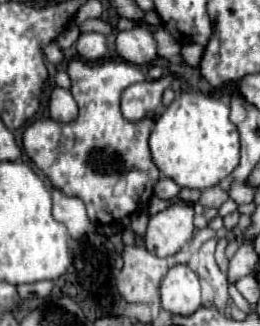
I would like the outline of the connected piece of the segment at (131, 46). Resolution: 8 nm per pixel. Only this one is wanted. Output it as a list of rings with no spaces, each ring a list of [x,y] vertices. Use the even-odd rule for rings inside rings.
[[[132,27],[128,31],[118,31],[116,51],[122,59],[126,59],[134,65],[152,63],[158,57],[156,55],[156,41],[152,39],[150,31],[142,29],[142,27]]]

